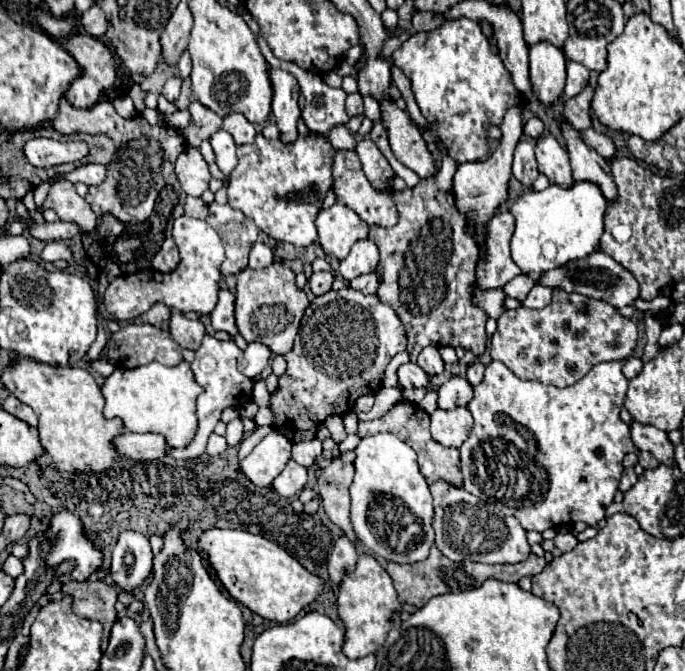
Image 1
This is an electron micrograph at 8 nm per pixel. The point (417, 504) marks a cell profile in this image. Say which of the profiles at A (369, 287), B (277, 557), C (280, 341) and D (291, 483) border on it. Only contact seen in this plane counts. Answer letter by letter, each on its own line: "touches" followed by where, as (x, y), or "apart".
A: apart
B: apart
C: apart
D: apart

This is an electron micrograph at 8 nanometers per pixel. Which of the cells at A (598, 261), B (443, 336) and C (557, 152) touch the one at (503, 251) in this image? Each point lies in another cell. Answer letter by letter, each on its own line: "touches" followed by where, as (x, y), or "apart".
A: apart
B: touches (475, 268)
C: apart

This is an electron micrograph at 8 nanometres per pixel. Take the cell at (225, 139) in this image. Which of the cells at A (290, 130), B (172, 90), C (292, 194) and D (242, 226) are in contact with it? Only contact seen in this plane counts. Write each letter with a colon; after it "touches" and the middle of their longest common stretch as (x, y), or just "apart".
A: apart
B: apart
C: touches (237, 162)
D: apart

